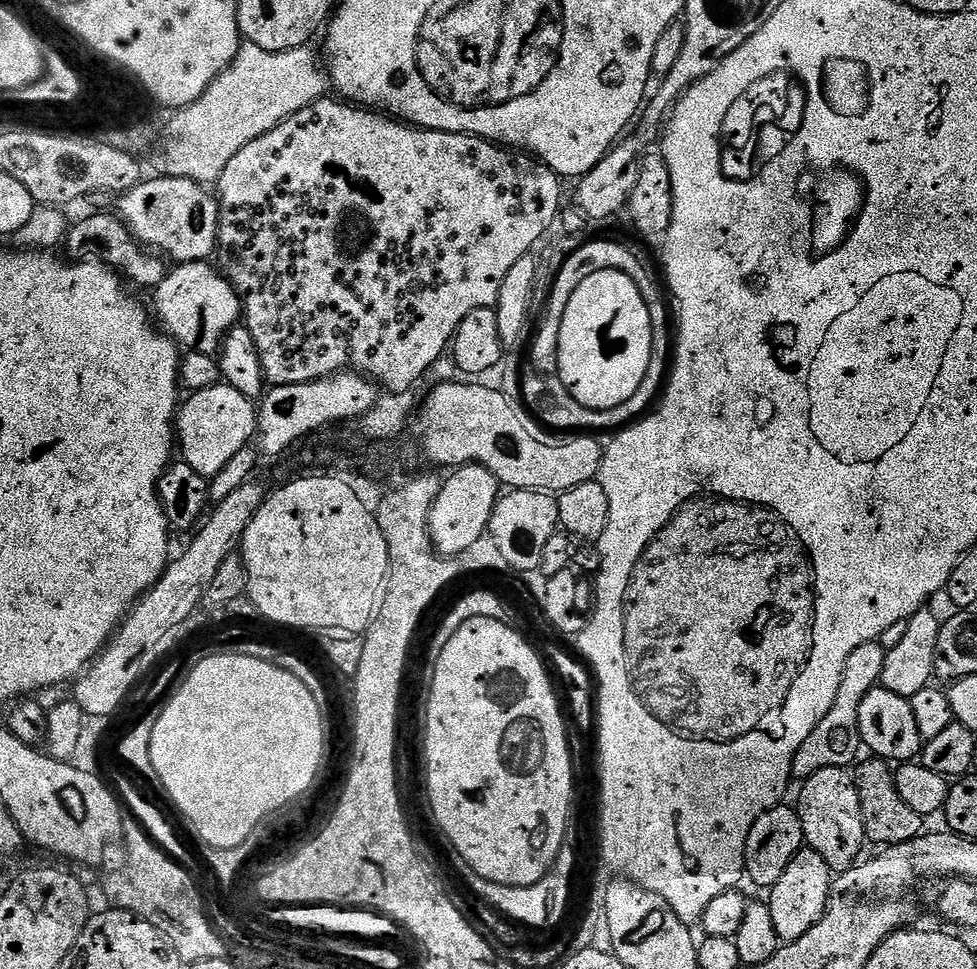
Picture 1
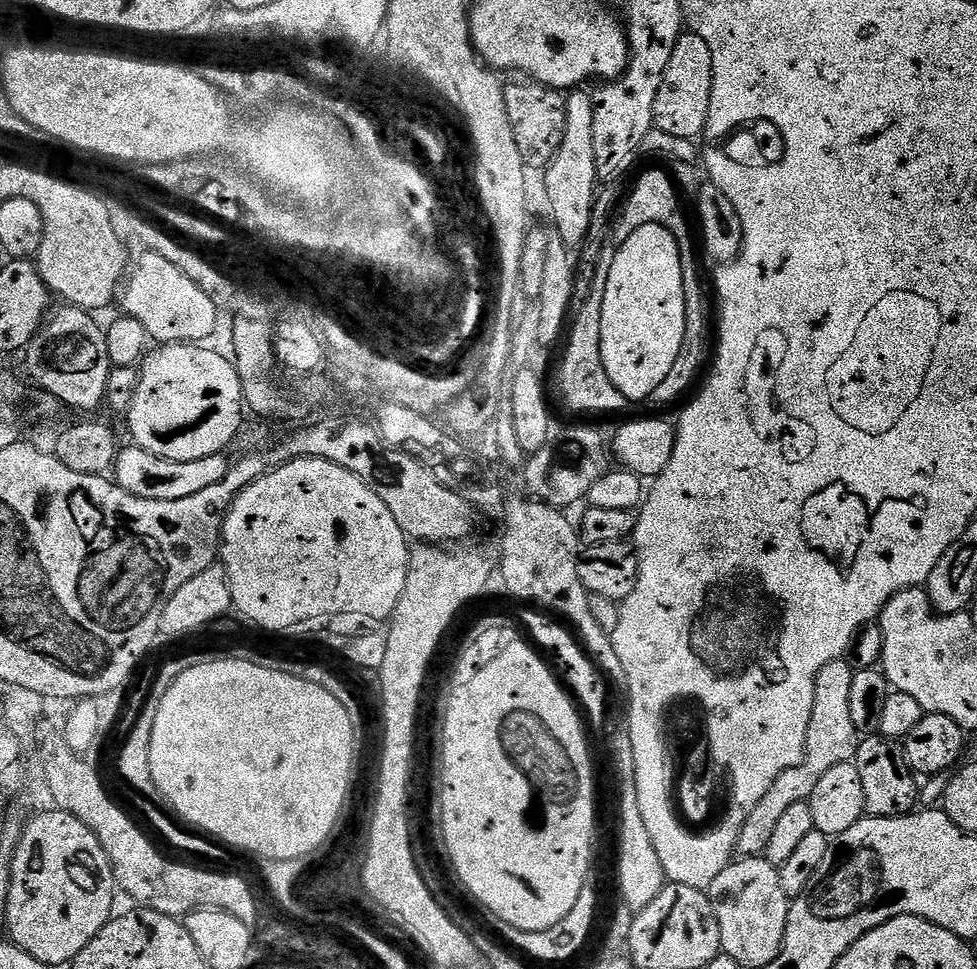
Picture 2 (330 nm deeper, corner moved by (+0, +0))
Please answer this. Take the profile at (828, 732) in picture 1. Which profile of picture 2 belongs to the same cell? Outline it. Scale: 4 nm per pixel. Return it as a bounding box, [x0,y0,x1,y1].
[735,658,862,857]

